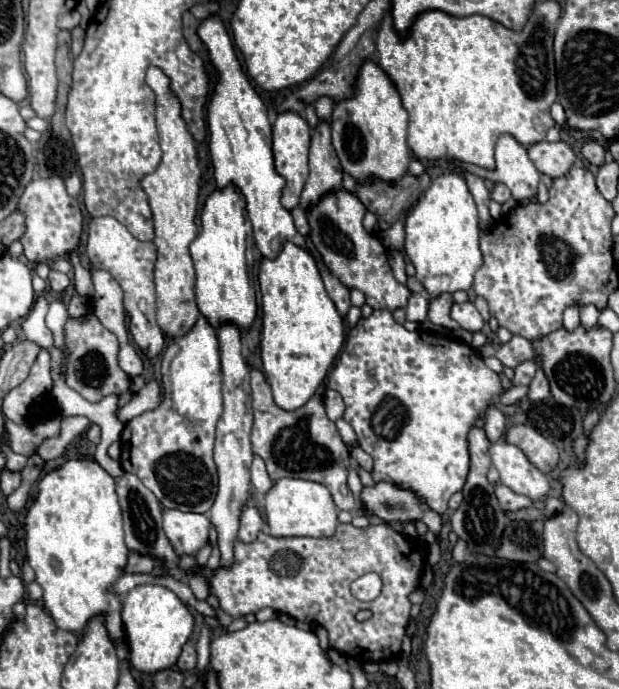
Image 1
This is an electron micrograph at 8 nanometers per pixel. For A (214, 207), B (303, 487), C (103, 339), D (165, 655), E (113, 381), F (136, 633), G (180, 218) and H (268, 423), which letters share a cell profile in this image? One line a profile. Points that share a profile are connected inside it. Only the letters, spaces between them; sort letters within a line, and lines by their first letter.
A
B
C E
D F
G
H

